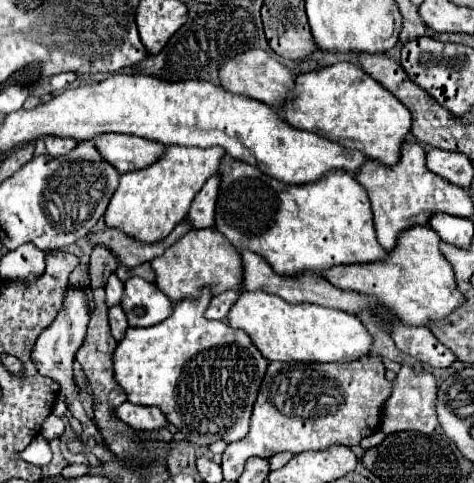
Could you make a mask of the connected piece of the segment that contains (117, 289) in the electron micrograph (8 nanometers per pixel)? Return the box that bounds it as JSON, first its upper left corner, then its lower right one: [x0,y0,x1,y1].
[105,274,123,306]

